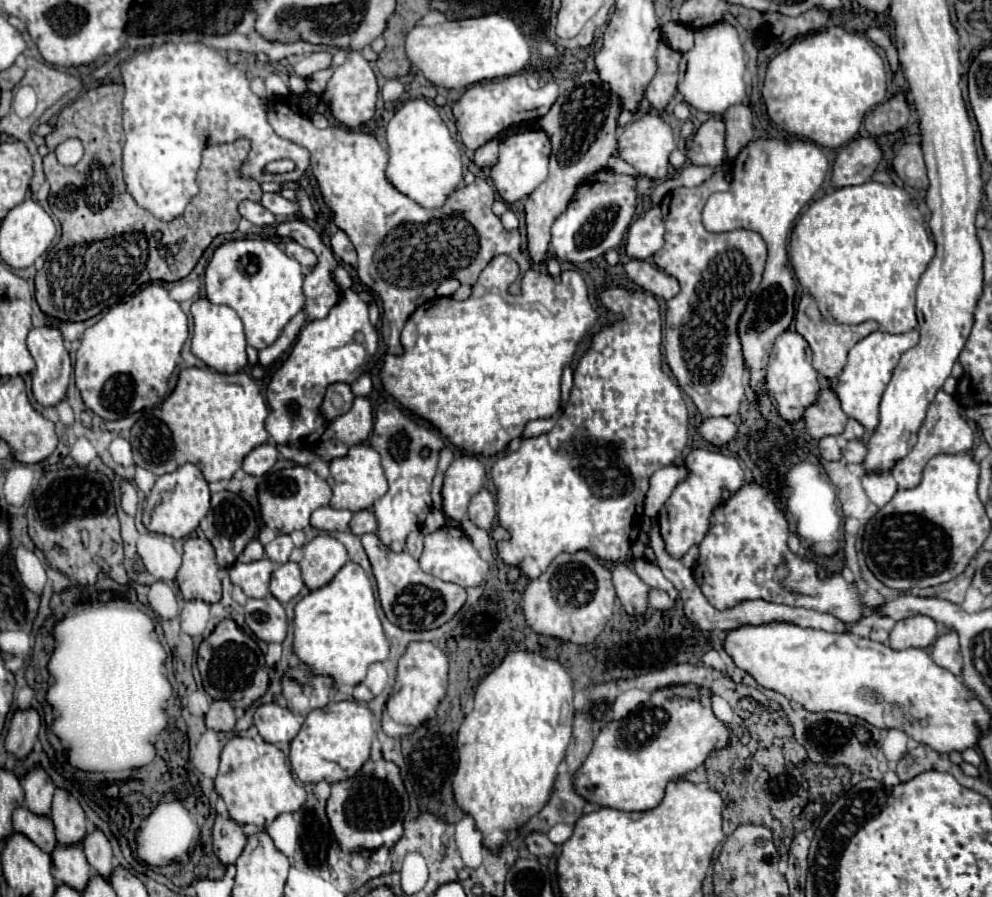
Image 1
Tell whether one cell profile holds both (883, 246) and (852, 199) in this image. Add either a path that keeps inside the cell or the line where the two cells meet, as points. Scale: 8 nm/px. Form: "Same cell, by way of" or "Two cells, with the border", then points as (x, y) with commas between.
Same cell, by way of (884, 245), (876, 224), (854, 233), (843, 218)

